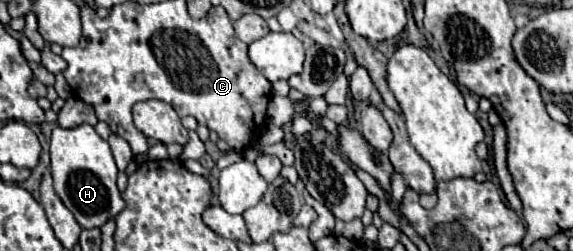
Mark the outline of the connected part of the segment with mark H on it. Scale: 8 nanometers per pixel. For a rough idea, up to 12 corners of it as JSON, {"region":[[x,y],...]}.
{"region":[[53,129],[55,193],[83,229],[125,209],[111,147]]}

